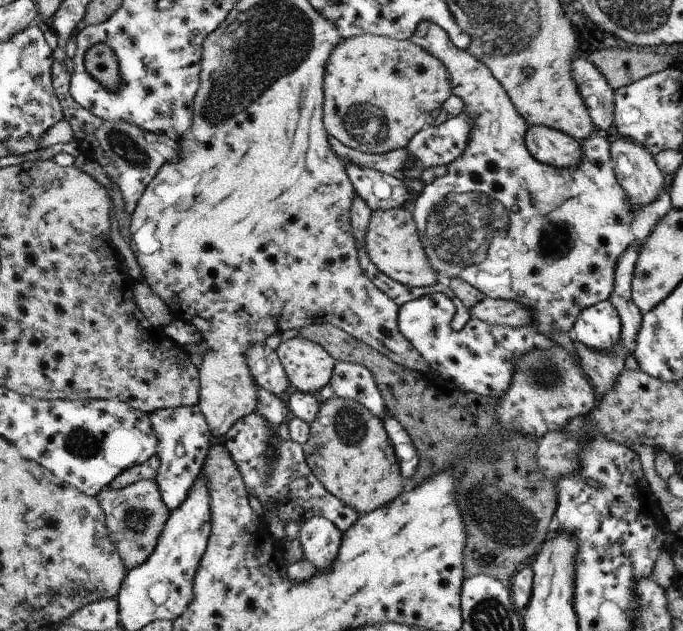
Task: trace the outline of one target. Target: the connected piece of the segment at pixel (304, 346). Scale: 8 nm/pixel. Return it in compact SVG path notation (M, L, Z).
M302 336L281 342L277 354L289 383L300 392L320 392L334 374L336 360L320 344Z

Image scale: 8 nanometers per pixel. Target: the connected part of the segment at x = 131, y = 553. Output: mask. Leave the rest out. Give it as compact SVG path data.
M142 479L120 490L112 490L108 486L101 490L97 500L105 510L109 534L117 544L127 570L144 565L156 551L161 533L172 516L172 511L161 497L161 489L157 482L154 479Z

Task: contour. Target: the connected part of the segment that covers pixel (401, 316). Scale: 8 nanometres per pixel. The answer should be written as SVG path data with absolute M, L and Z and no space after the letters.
M429 294L399 306L397 326L404 338L410 340L412 346L422 354L422 358L428 362L428 366L432 370L438 370L438 374L442 376L444 382L456 384L455 388L462 392L474 392L486 397L502 398L514 378L515 358L522 358L524 354L528 354L532 350L546 350L546 348L557 345L547 336L536 332L532 325L529 327L498 326L471 318L462 330L456 331L451 327L455 312L454 302L445 294Z

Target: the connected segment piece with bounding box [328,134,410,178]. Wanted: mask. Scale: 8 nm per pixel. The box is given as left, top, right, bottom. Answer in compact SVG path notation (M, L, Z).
M328 134L328 142L332 152L340 158L342 164L350 162L350 164L358 164L370 170L377 170L392 176L402 177L402 170L410 166L410 154L406 147L403 149L393 150L384 154L366 154L348 146L344 146L340 140Z

